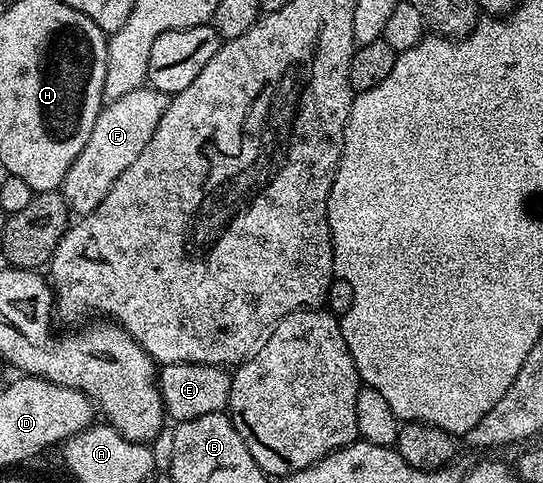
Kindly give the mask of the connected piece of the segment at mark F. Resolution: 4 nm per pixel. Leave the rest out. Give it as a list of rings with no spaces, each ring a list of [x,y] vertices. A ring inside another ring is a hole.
[[[145,85],[134,89],[134,93],[118,97],[118,101],[101,106],[94,129],[90,129],[90,137],[86,145],[82,145],[82,153],[74,157],[74,165],[70,165],[64,178],[62,194],[73,216],[89,215],[102,205],[102,197],[110,193],[110,185],[138,161],[138,153],[142,153],[150,137],[154,137],[154,129],[158,129],[158,121],[162,121],[162,113],[166,113],[169,102],[169,95]]]

